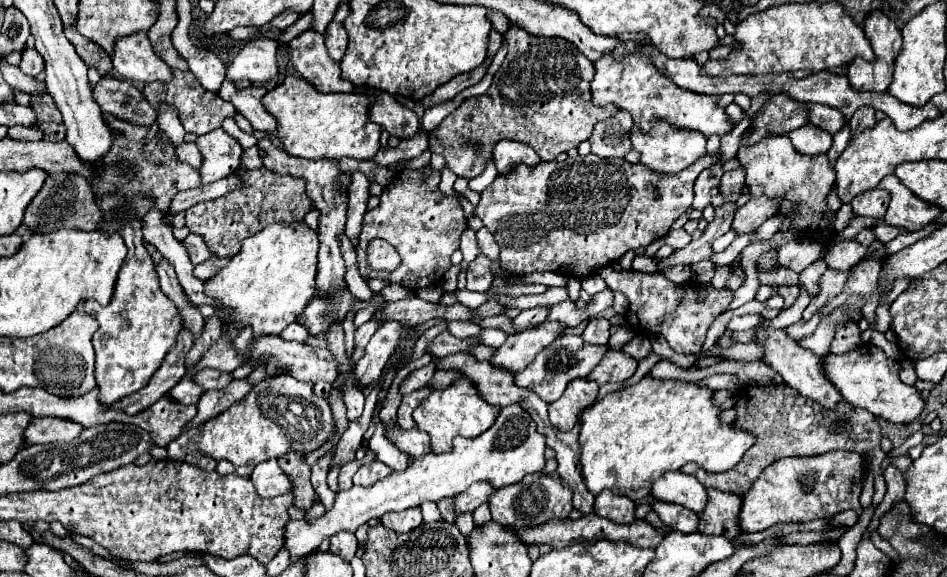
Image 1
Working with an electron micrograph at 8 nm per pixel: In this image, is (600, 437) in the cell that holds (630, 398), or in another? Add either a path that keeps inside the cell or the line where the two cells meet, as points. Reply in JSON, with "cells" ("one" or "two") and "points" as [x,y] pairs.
{"cells":"one","points":[[620,421]]}

